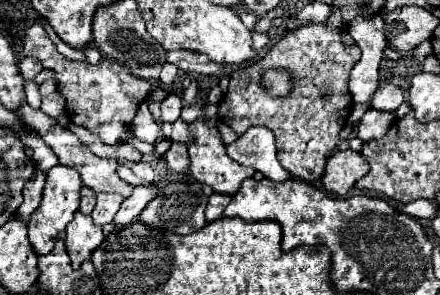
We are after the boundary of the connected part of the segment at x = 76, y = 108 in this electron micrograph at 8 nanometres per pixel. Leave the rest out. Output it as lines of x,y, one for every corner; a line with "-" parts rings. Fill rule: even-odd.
34,23
24,37
26,57
36,57
44,69
54,69
58,75
58,93
66,97
66,113
74,125
86,127
96,133
106,145
120,145
124,139
132,137
128,125
132,123
136,109
146,101
148,93
158,83
156,79
142,79
128,73
120,63
112,59
102,59
98,65
88,61
74,61
58,53
52,39
46,35
40,23

